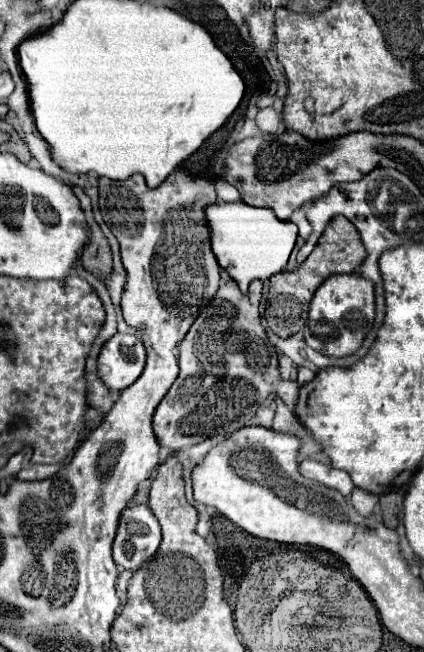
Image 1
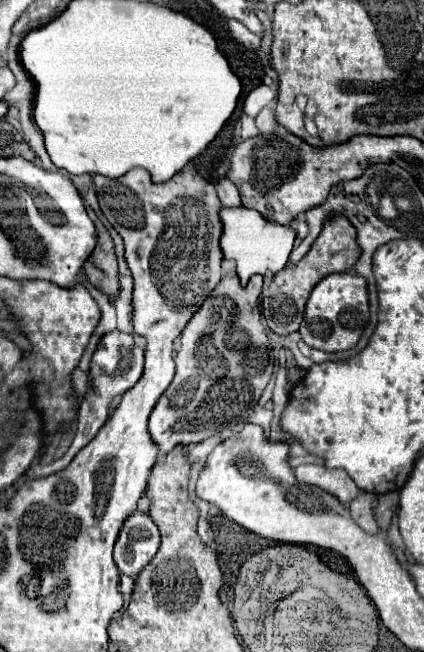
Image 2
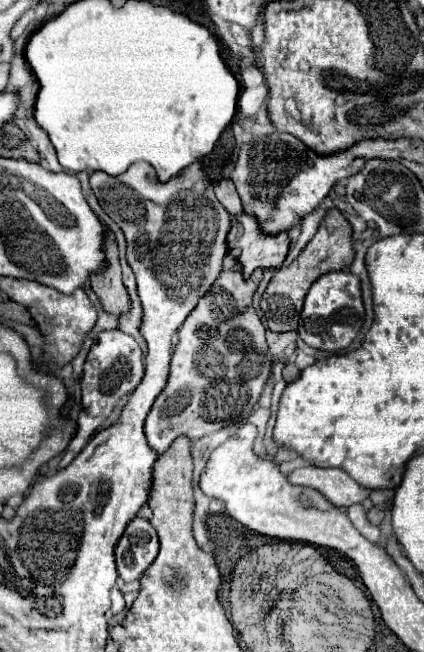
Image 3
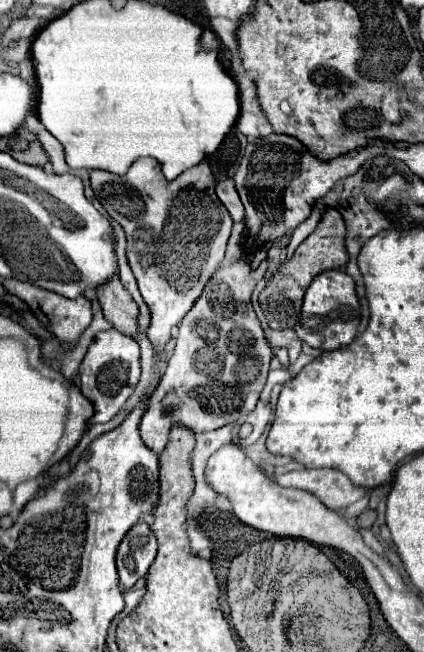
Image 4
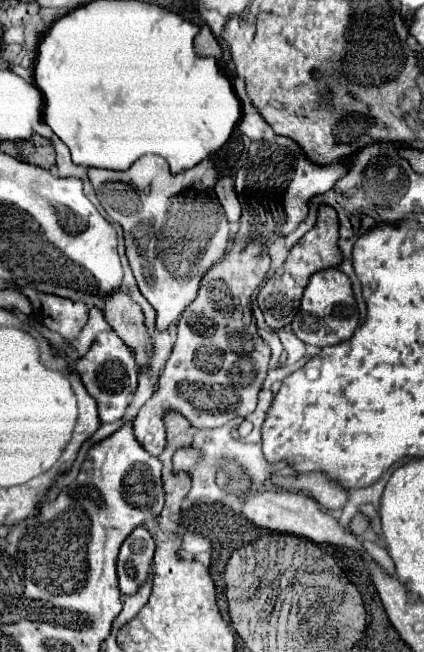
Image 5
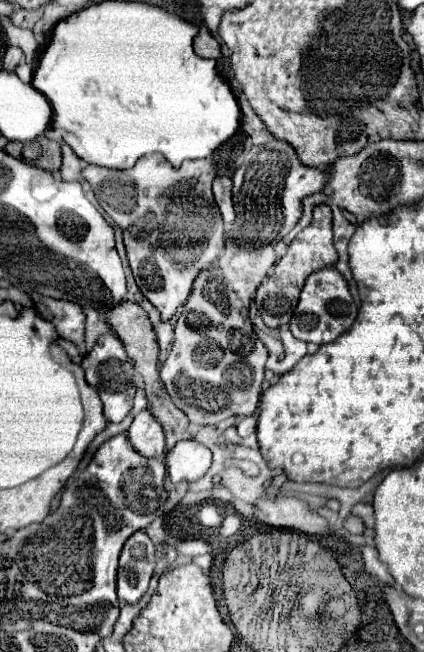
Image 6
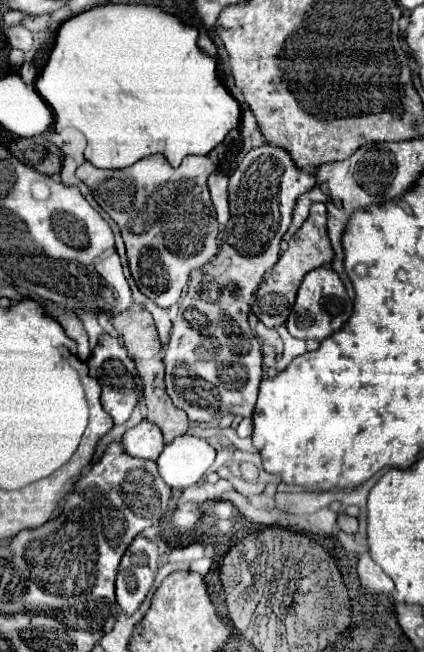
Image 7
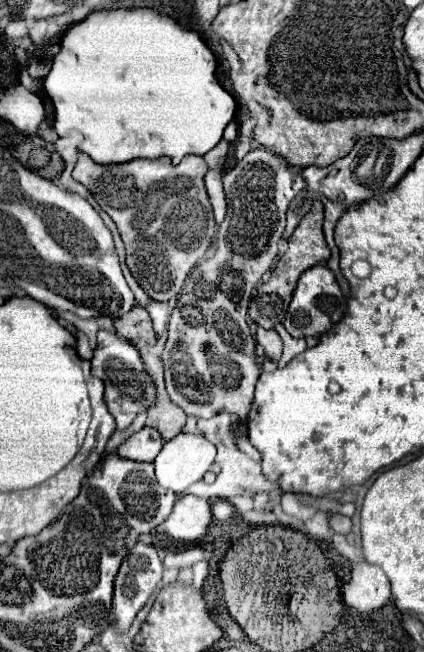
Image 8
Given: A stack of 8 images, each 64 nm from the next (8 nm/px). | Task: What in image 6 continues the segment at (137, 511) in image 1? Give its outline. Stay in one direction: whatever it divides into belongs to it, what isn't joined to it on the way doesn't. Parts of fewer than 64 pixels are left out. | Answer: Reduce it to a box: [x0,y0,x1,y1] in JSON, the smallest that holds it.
[118,532,156,604]

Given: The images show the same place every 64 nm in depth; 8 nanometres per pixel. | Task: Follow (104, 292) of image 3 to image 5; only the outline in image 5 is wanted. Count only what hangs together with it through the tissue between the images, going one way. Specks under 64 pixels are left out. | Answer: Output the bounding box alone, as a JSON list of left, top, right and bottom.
[104,290,152,370]

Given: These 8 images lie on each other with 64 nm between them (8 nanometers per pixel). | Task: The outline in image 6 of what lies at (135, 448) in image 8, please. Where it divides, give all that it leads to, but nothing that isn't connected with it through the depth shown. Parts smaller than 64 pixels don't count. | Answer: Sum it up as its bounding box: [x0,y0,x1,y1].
[128,410,164,458]

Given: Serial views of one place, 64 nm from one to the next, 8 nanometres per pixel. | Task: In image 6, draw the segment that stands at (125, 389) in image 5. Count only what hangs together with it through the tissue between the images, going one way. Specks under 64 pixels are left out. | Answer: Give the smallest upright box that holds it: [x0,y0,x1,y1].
[82,332,136,422]

